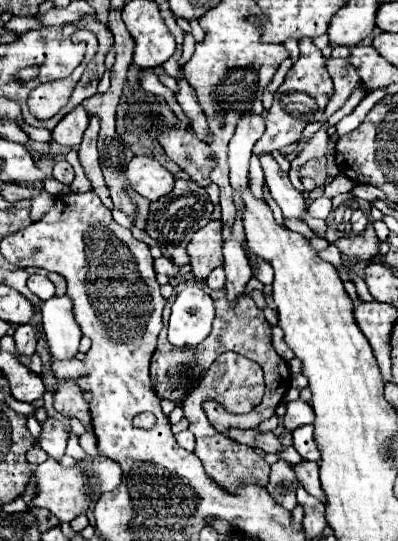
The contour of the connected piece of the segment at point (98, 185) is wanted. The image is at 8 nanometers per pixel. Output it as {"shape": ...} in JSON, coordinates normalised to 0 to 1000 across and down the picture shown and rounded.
{"shape":[[[229,213],[229,216],[224,216],[224,235],[219,235],[214,253],[209,253],[209,264],[198,268],[198,298],[204,298],[209,312],[214,312],[214,323],[224,327],[229,342],[234,342],[234,353],[259,368],[259,375],[264,375],[274,386],[284,386],[284,375],[279,375],[269,342],[264,342],[264,335],[259,335],[254,309],[249,309],[244,250],[249,250],[249,216],[244,216],[244,213]]]}

